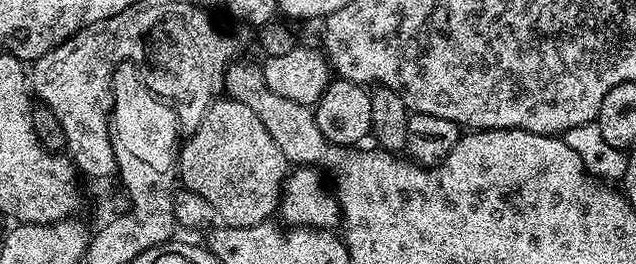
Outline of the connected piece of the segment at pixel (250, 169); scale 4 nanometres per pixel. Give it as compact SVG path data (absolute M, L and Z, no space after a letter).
M228 97L214 99L189 139L179 147L179 183L182 188L203 197L213 205L222 224L230 227L250 227L274 218L281 201L281 192L291 170L288 159L283 157L279 145L271 141L271 133L259 121L252 109Z

